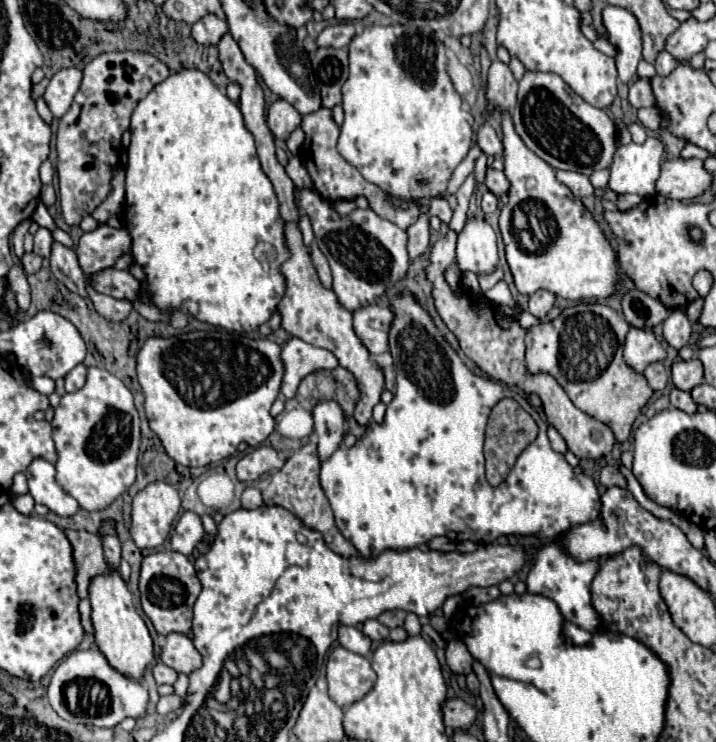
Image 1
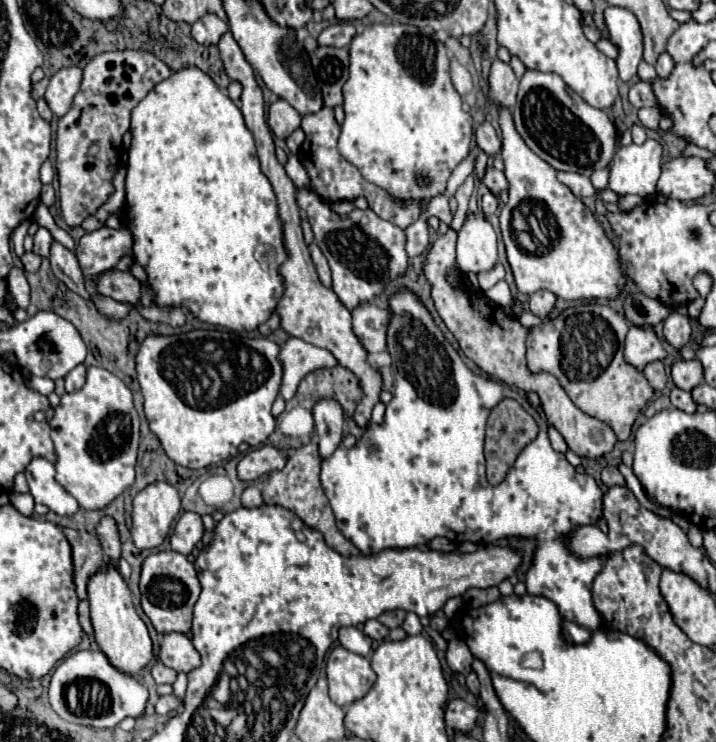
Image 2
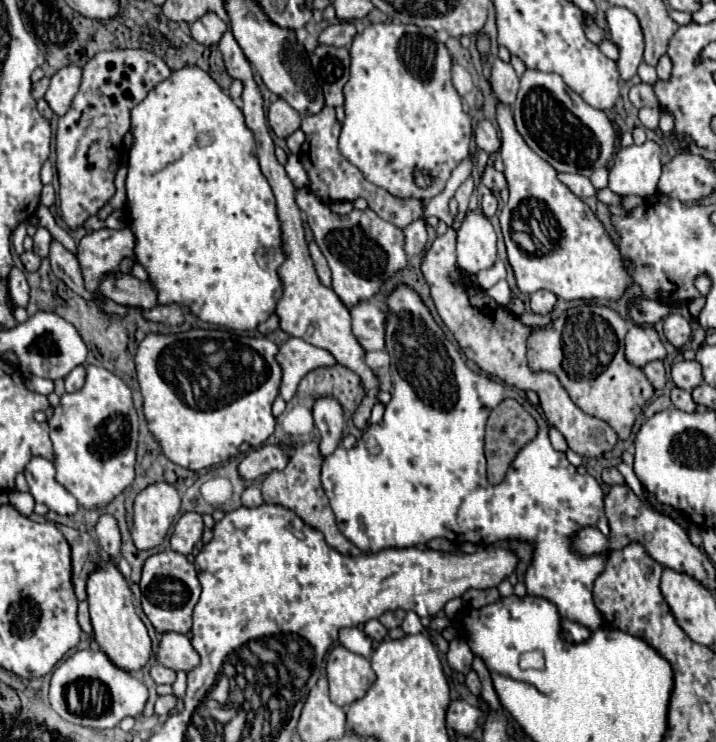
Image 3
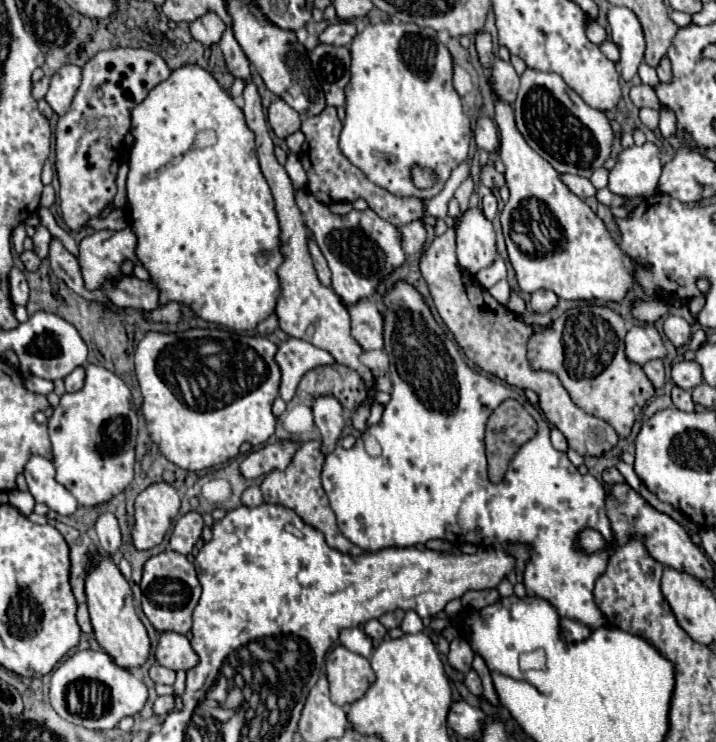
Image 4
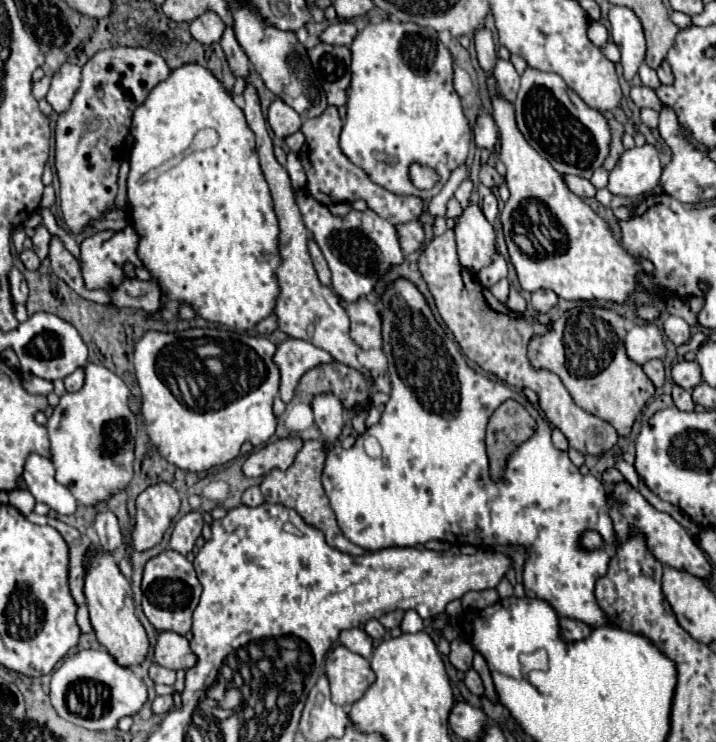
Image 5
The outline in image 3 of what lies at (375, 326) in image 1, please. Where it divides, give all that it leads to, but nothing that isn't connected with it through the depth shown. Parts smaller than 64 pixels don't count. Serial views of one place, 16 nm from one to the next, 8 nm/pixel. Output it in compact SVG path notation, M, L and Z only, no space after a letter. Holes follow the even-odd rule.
M360 302L350 310L352 314L352 332L368 352L384 350L384 332L386 332L386 312L374 306L372 302Z

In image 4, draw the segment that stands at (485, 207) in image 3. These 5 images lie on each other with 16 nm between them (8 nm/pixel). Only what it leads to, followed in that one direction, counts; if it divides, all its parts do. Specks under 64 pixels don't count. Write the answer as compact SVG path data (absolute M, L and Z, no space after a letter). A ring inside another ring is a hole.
M492 192L482 198L482 212L484 212L484 216L488 220L492 220L496 216L496 212L498 212L498 200L496 200L496 196Z

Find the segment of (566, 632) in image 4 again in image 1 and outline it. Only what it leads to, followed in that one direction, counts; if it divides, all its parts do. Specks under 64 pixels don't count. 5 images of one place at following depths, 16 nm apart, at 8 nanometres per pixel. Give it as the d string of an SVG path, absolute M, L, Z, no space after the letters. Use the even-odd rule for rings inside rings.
M566 622L566 624L564 624L564 638L566 638L568 642L576 644L576 646L586 646L586 644L590 644L590 640L592 640L592 632L586 632L586 630L578 628L578 626L572 624L572 622Z

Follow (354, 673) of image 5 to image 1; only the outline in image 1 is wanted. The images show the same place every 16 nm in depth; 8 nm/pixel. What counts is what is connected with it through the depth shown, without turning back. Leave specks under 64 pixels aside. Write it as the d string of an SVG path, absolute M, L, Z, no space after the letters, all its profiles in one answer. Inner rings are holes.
M336 646L328 656L328 694L338 706L350 706L360 700L376 682L370 660Z

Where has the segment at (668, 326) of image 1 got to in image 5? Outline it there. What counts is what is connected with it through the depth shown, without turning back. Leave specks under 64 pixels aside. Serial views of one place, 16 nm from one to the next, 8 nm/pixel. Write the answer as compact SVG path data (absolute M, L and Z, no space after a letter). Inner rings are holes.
M668 316L668 320L664 322L664 332L674 342L674 346L686 344L690 340L690 334L692 334L688 322L678 318L678 316Z

